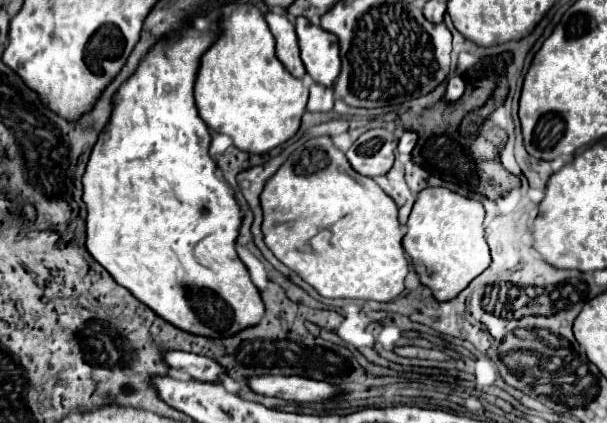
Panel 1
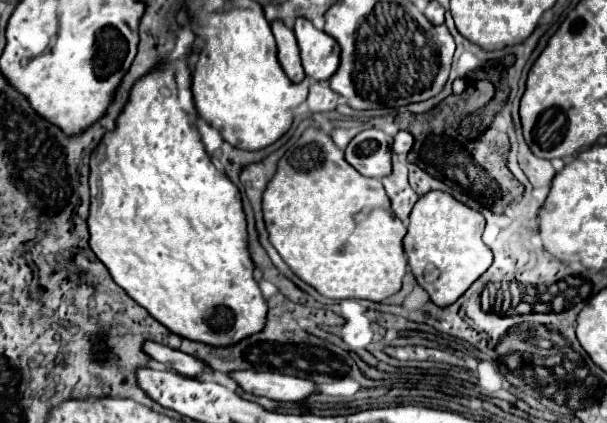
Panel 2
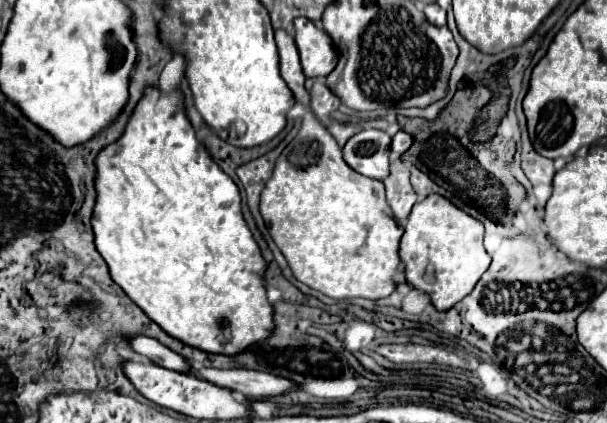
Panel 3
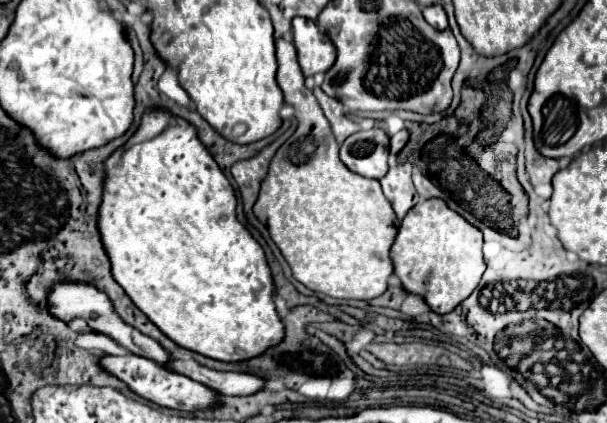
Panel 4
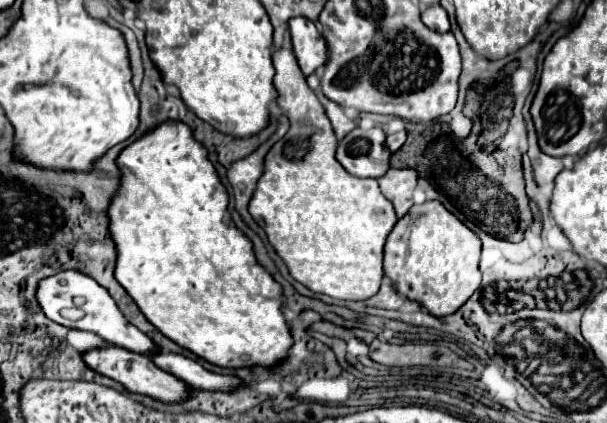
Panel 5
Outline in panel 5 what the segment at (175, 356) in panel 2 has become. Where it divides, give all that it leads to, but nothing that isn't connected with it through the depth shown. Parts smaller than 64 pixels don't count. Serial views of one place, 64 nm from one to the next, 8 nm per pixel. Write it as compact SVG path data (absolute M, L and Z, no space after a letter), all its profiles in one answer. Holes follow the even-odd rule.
M74 270L58 272L56 276L50 276L50 278L40 282L36 296L38 296L38 302L44 310L44 314L50 320L54 320L66 328L78 328L78 330L94 332L114 346L120 346L120 348L126 348L130 352L144 354L144 356L152 356L158 350L156 344L144 332L140 332L136 326L128 324L128 320L122 316L122 312L118 310L112 296L96 280L92 280L86 274L80 274ZM64 312L74 312L74 316L66 316Z

